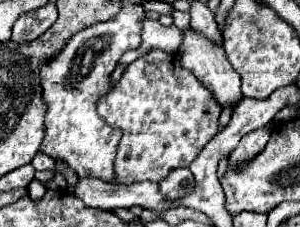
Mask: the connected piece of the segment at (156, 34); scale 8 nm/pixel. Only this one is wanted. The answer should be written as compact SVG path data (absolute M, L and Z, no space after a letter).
M147 19L141 25L141 43L139 43L139 47L135 51L127 51L121 57L121 63L129 65L133 59L137 59L141 55L147 55L151 49L161 49L161 51L167 51L167 53L177 53L179 45L181 45L181 33L179 33L179 29L175 25L163 27L155 19Z

